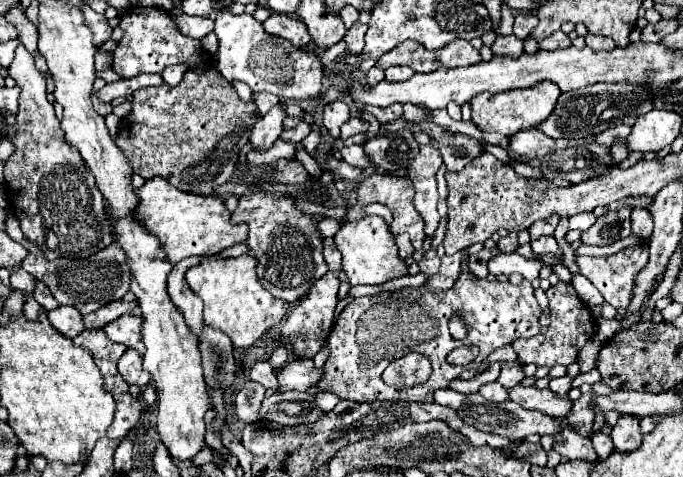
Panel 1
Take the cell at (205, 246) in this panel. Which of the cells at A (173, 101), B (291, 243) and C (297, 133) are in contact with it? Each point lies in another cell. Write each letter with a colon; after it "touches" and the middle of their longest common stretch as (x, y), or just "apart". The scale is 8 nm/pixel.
A: touches (178, 188)
B: touches (240, 223)
C: apart

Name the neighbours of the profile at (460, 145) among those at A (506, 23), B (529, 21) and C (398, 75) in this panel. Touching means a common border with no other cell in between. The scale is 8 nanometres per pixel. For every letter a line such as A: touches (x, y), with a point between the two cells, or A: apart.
A: apart
B: apart
C: apart

